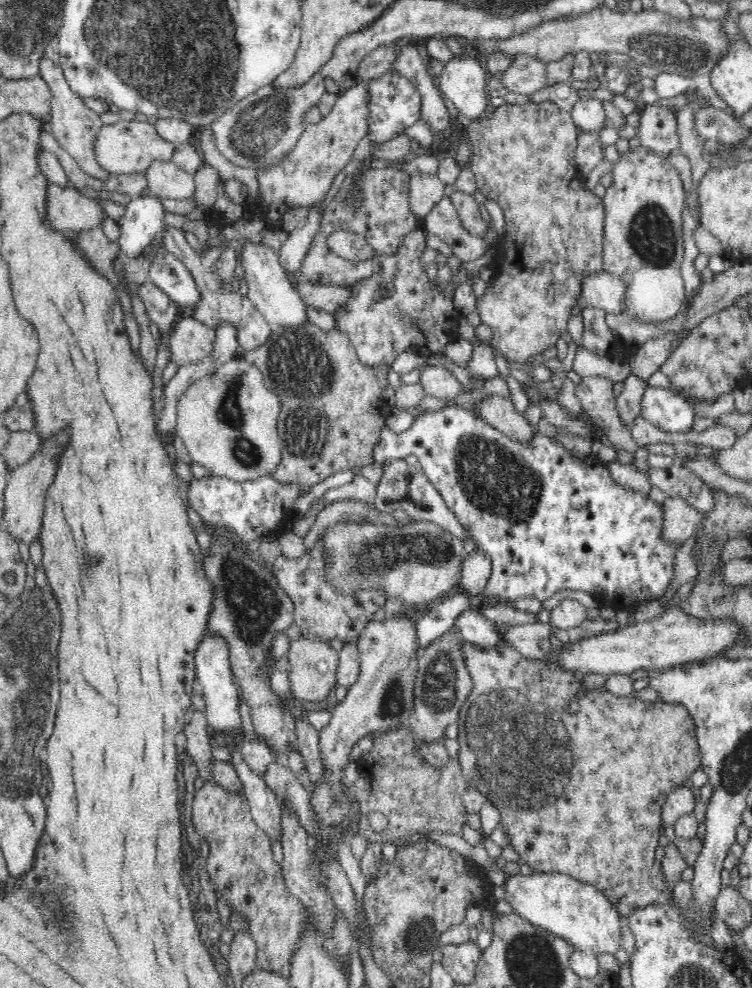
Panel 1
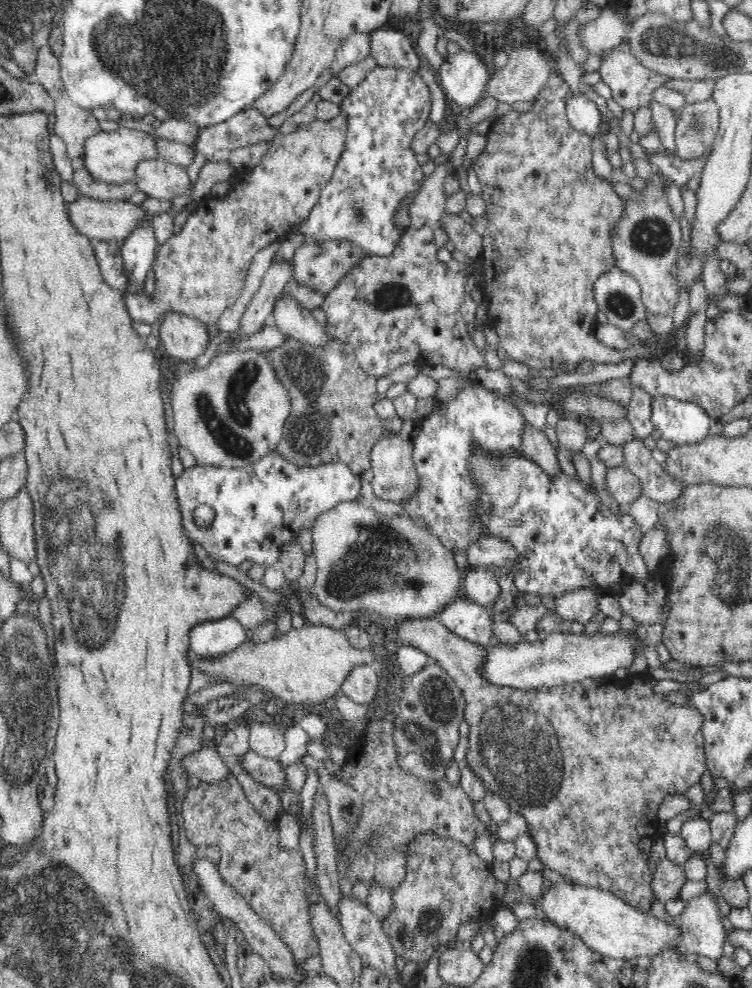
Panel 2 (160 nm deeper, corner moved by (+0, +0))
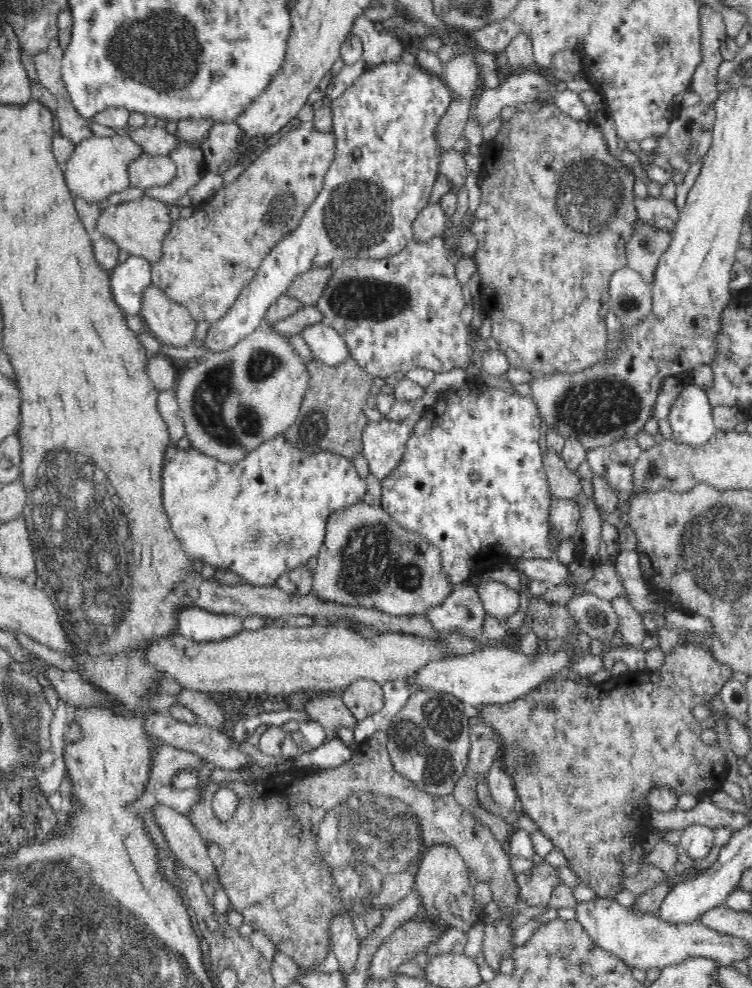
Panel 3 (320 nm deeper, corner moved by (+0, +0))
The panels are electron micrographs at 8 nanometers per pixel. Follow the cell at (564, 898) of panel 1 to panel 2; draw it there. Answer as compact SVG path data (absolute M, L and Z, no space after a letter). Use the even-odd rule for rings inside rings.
M556 884L544 894L540 908L550 922L556 922L564 931L578 935L590 950L628 963L632 958L659 955L664 947L679 944L683 933L680 922L658 919L648 912L634 909L609 890L586 885Z

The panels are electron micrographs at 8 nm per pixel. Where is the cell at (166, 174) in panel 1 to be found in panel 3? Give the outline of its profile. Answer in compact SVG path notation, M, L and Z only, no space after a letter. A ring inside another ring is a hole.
M142 153L127 168L130 185L139 189L164 186L176 176L176 163L169 156Z

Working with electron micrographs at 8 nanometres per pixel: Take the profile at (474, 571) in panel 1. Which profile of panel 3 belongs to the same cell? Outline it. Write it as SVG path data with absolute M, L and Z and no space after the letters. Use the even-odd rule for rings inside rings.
M494 579L482 580L477 586L477 594L482 599L485 612L504 621L520 610L518 590Z

